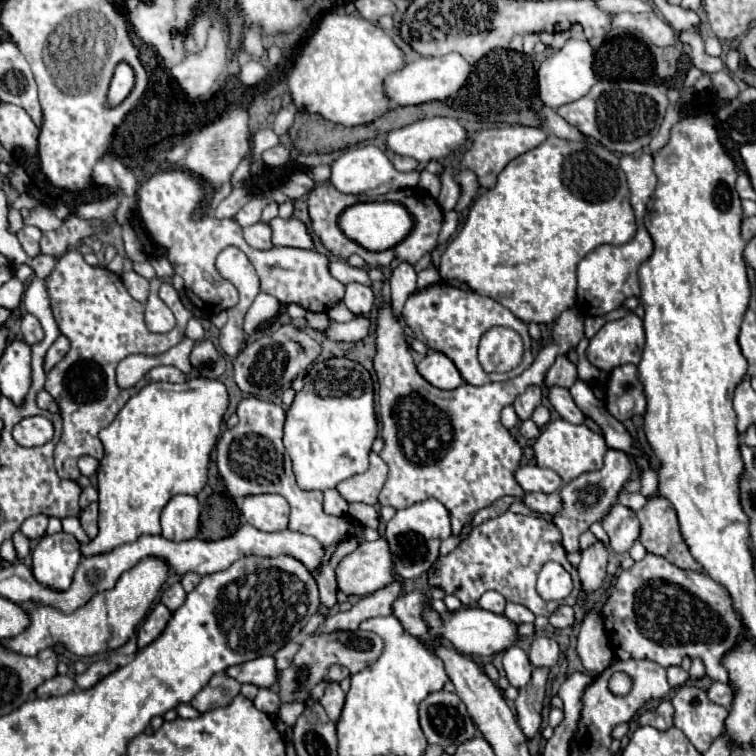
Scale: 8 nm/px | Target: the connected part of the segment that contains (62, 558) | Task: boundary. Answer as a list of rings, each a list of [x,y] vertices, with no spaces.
[[[52,534],[52,536],[42,536],[38,546],[32,552],[32,574],[38,580],[38,584],[42,584],[44,588],[56,590],[56,592],[64,592],[70,588],[70,582],[74,578],[76,566],[80,562],[80,548],[78,548],[78,540],[74,540],[74,536],[70,534]]]

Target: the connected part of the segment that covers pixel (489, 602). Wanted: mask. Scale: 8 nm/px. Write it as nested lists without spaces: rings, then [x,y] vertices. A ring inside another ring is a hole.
[[[486,592],[482,598],[480,598],[480,602],[478,602],[478,606],[480,608],[484,608],[484,610],[490,610],[490,612],[496,612],[496,614],[502,614],[504,612],[504,606],[506,606],[506,600],[504,600],[504,596],[502,594],[498,594],[498,592]]]

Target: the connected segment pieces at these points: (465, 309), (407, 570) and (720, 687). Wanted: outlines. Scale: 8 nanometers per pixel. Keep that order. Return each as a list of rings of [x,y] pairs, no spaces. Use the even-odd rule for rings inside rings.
[[[438,282],[422,292],[414,292],[402,310],[404,322],[414,330],[414,336],[418,340],[422,340],[430,350],[442,352],[446,354],[458,368],[458,372],[462,374],[462,378],[468,384],[480,386],[480,384],[488,384],[488,382],[502,382],[502,380],[510,380],[520,376],[526,368],[532,366],[534,356],[532,356],[532,344],[530,344],[530,336],[528,336],[528,326],[518,320],[508,308],[504,308],[500,302],[488,298],[488,296],[480,296],[476,292],[464,292],[458,290],[454,286],[448,286],[444,282]],[[492,326],[514,326],[514,330],[522,336],[524,340],[524,360],[518,368],[498,374],[498,372],[484,372],[484,368],[480,366],[478,358],[476,358],[476,348],[478,348],[478,340],[482,336],[482,332],[486,332],[486,328]]]
[[[424,500],[422,504],[398,510],[396,516],[386,524],[386,542],[390,546],[394,572],[404,580],[418,578],[420,574],[428,572],[434,560],[438,558],[442,540],[446,540],[450,534],[452,532],[448,510],[442,504],[438,504],[438,500]]]
[[[714,682],[710,688],[708,688],[708,698],[724,708],[730,708],[732,704],[732,698],[734,698],[734,692],[728,684],[722,684],[722,682]]]

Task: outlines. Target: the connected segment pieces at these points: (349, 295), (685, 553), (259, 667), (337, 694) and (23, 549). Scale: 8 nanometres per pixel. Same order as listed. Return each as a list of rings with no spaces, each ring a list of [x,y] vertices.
[[[348,284],[342,300],[352,314],[368,314],[374,308],[374,292],[364,284]]]
[[[654,496],[636,514],[642,524],[638,540],[648,552],[664,556],[678,568],[696,572],[702,570],[700,564],[690,556],[690,550],[686,548],[686,542],[678,532],[676,512],[674,508],[670,508],[668,500],[662,500],[662,496]]]
[[[260,656],[238,666],[230,666],[226,674],[234,676],[240,684],[254,684],[258,688],[270,688],[278,680],[274,656]]]
[[[330,682],[330,684],[326,686],[324,696],[320,698],[320,704],[324,706],[324,710],[326,710],[326,714],[330,716],[332,722],[338,722],[340,712],[342,712],[342,708],[344,708],[344,698],[346,698],[346,694],[342,692],[340,684]]]
[[[18,530],[18,532],[14,532],[14,536],[12,536],[12,542],[14,542],[14,550],[16,550],[16,558],[18,560],[22,560],[28,556],[28,552],[30,552],[30,540]]]

